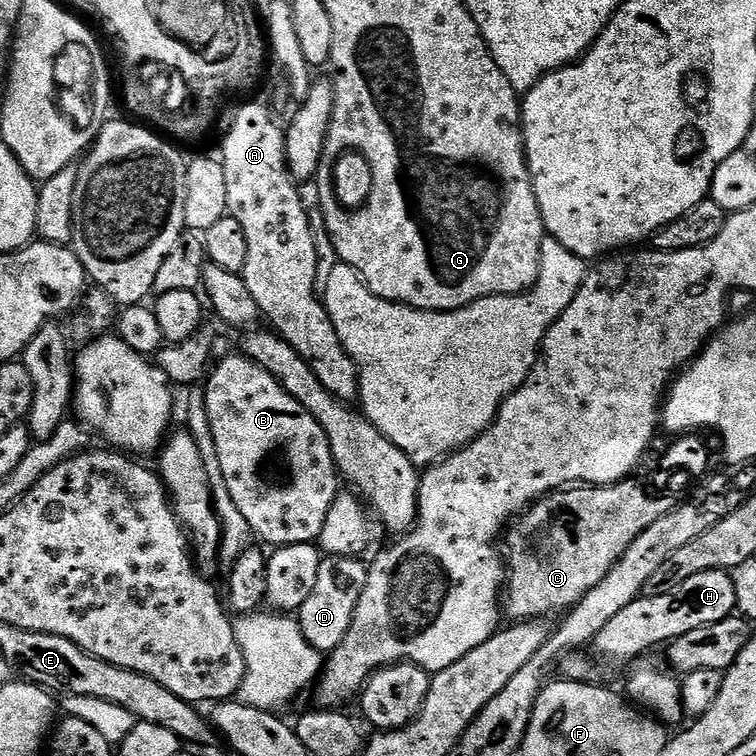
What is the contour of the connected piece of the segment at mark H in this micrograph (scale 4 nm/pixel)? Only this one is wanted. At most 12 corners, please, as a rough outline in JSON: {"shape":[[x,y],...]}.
{"shape":[[722,570],[642,594],[596,635],[595,655],[636,660],[736,611]]}

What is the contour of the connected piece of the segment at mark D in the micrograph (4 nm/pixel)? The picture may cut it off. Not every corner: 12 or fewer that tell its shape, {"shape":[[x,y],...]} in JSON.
{"shape":[[325,555],[298,613],[314,650],[342,646],[369,565]]}

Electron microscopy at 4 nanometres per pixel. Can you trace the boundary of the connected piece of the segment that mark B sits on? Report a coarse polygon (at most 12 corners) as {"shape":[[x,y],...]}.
{"shape":[[231,354],[202,389],[230,497],[271,546],[319,541],[322,426]]}

